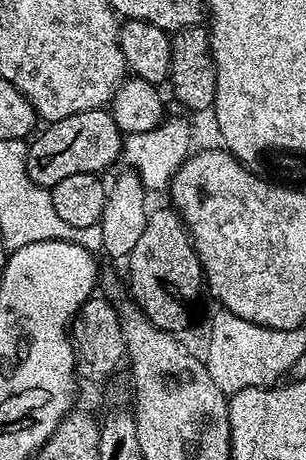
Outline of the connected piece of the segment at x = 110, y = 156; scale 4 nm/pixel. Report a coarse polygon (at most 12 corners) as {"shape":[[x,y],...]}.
{"shape":[[109,110],[43,128],[26,148],[28,177],[49,189],[119,162]]}

